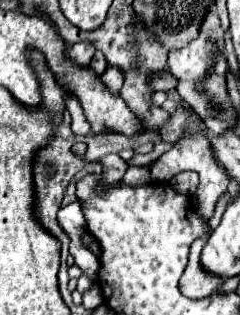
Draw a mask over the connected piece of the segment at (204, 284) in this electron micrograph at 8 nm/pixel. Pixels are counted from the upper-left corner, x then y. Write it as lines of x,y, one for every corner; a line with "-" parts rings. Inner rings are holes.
201,235
193,245
191,245
191,253
189,253
189,263
187,269
183,273
183,277
179,279
179,289
185,297
189,299
203,299
209,297
211,293
215,293
215,289
223,283
223,279
209,275
201,269
199,265
199,255
203,245
207,243
207,235

